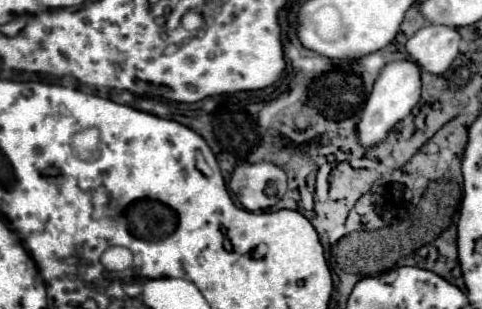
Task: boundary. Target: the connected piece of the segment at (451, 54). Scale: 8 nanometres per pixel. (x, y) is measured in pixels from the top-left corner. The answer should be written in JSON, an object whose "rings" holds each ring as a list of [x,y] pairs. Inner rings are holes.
{"rings":[[[427,24],[407,40],[405,48],[409,60],[419,66],[429,66],[431,74],[443,74],[457,58],[459,42],[461,36],[455,28]]]}

